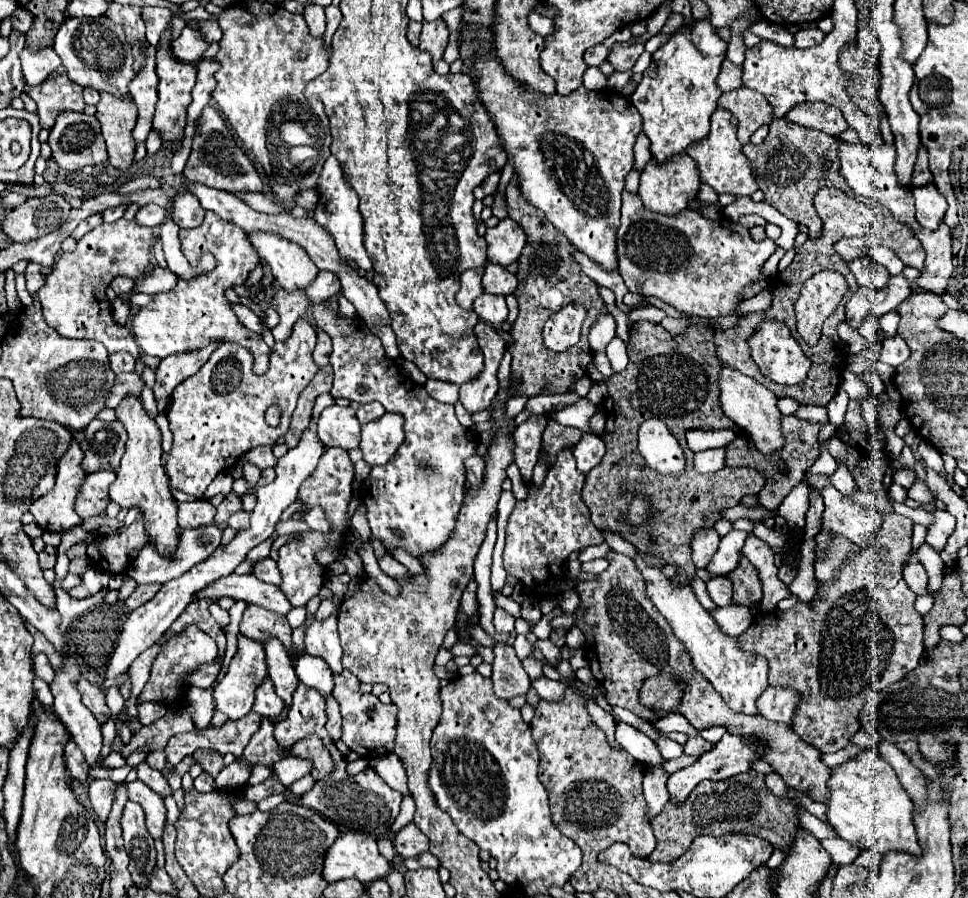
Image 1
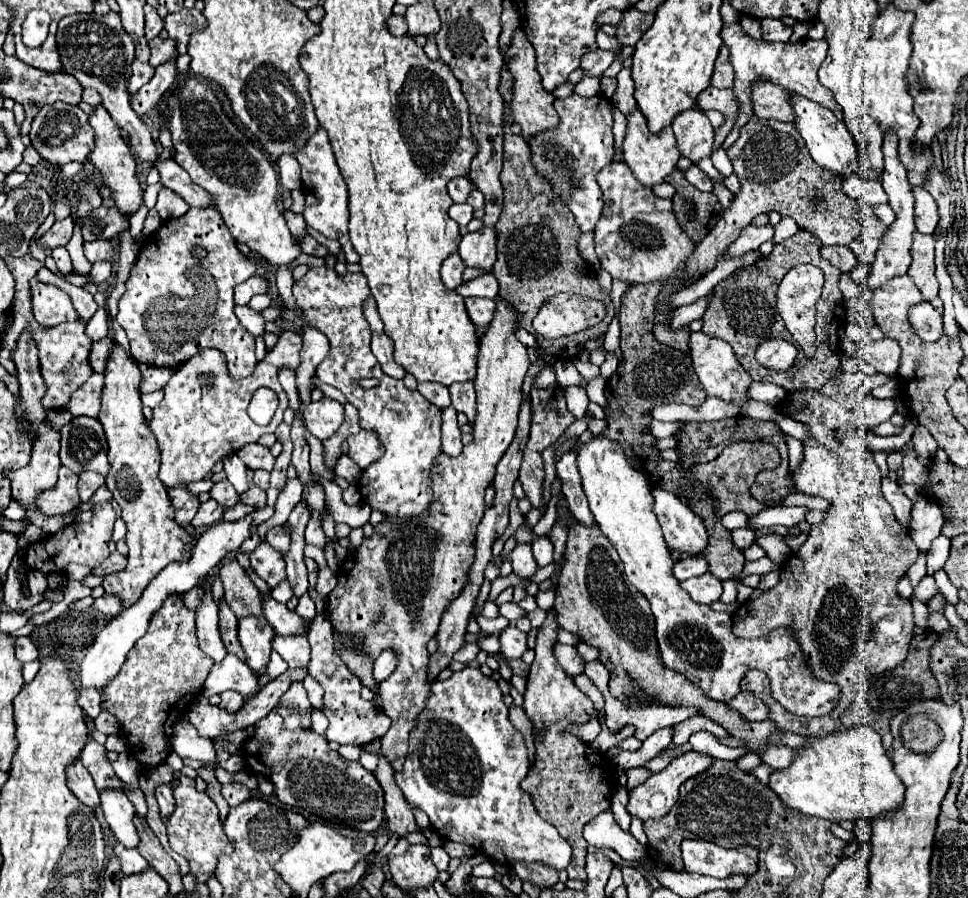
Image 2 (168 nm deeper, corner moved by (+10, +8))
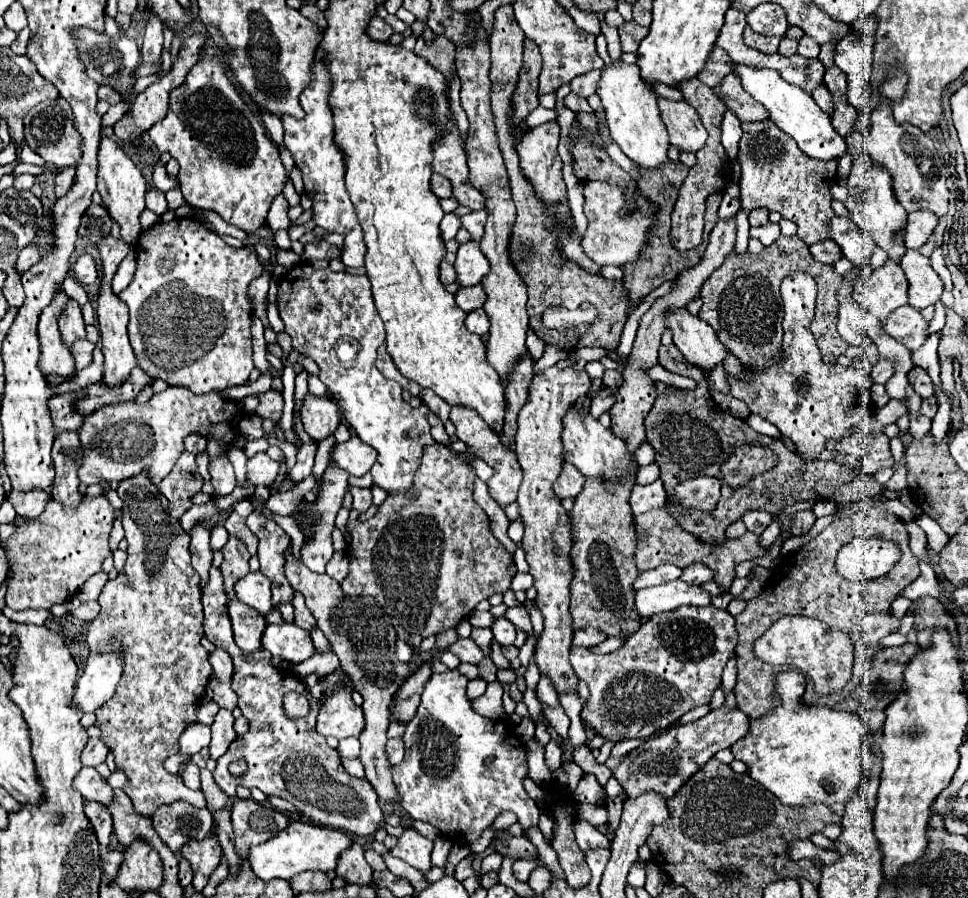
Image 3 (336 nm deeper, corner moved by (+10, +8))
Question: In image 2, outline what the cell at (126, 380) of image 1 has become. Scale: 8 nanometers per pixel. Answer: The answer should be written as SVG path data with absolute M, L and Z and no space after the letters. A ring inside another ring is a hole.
M92 375L80 389L76 389L70 397L70 403L66 407L68 413L74 417L86 415L86 417L96 417L100 409L100 391L104 385L104 375Z

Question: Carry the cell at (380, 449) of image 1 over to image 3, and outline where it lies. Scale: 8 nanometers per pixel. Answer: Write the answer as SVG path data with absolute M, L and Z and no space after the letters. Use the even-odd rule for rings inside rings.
M352 435L346 443L338 443L334 447L332 453L336 465L344 471L348 471L350 475L364 475L370 471L370 467L376 463L376 449L372 449L370 445L366 445L364 441L360 441L360 437Z

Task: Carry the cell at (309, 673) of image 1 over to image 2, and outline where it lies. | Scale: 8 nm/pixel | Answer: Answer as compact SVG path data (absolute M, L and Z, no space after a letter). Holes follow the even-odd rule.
M304 635L272 637L272 649L288 663L288 667L306 667L310 659L310 643Z

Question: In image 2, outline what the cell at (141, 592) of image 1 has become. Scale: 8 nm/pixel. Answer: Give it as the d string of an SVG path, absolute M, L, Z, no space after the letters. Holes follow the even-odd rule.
M102 595L102 597L94 599L92 609L100 611L106 617L114 617L120 611L120 599L116 599L114 595Z

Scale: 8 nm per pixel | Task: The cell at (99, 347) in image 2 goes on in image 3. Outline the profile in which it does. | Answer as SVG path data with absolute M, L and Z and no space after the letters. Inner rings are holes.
M78 339L72 345L72 357L76 361L76 369L84 369L92 363L92 351L94 351L94 343L90 343L88 339Z

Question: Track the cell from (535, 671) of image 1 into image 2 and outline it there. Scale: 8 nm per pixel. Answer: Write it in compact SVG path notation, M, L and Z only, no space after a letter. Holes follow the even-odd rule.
M508 625L508 629L500 633L500 647L508 659L520 659L526 651L526 633L516 629L516 625Z

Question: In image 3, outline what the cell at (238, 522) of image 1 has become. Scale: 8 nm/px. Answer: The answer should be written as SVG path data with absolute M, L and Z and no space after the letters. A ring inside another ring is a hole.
M228 457L212 461L210 463L210 475L212 475L212 485L214 485L214 497L230 495L232 489L236 487L234 471L232 471L232 465L230 465Z

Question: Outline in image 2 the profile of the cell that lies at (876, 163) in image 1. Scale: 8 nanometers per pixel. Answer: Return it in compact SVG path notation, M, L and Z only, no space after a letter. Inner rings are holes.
M792 93L790 105L792 105L792 113L794 113L792 123L794 123L796 131L800 133L800 137L804 139L804 143L810 151L810 157L818 165L822 165L830 171L836 171L838 175L856 175L856 163L860 163L860 153L858 153L854 137L848 133L846 125L842 121L838 121L830 109L826 109L802 95Z

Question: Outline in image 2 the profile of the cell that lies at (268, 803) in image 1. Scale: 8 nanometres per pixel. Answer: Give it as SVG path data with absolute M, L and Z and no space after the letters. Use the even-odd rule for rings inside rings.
M228 783L228 785L222 785L222 795L230 803L230 807L236 807L250 797L250 789L240 783Z

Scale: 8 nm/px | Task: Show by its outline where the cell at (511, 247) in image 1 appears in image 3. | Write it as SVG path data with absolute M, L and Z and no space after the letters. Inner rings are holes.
M468 241L464 245L460 245L458 253L456 253L456 273L458 273L458 283L462 287L468 285L476 285L480 283L480 279L484 279L484 275L488 275L488 259L484 257L484 253L480 251L478 241Z

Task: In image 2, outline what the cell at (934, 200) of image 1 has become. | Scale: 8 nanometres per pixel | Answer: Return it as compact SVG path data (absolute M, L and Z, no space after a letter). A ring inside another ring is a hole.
M920 189L920 191L914 191L914 199L916 199L916 205L914 205L914 221L916 221L916 229L924 235L932 235L936 225L938 225L938 207L936 207L936 201L934 197Z

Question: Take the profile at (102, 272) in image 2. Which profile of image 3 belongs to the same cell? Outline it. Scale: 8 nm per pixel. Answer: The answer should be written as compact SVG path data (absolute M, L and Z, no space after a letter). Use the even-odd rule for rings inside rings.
M84 253L82 257L78 257L78 261L74 263L74 277L82 283L82 285L92 285L98 279L96 273L96 261L92 255Z

